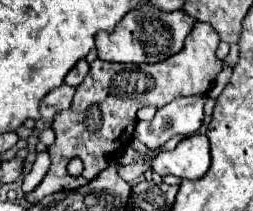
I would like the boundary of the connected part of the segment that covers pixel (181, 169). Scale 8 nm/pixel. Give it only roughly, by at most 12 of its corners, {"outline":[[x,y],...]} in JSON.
{"outline":[[205,134],[183,138],[153,160],[159,176],[199,180],[211,166]]}

